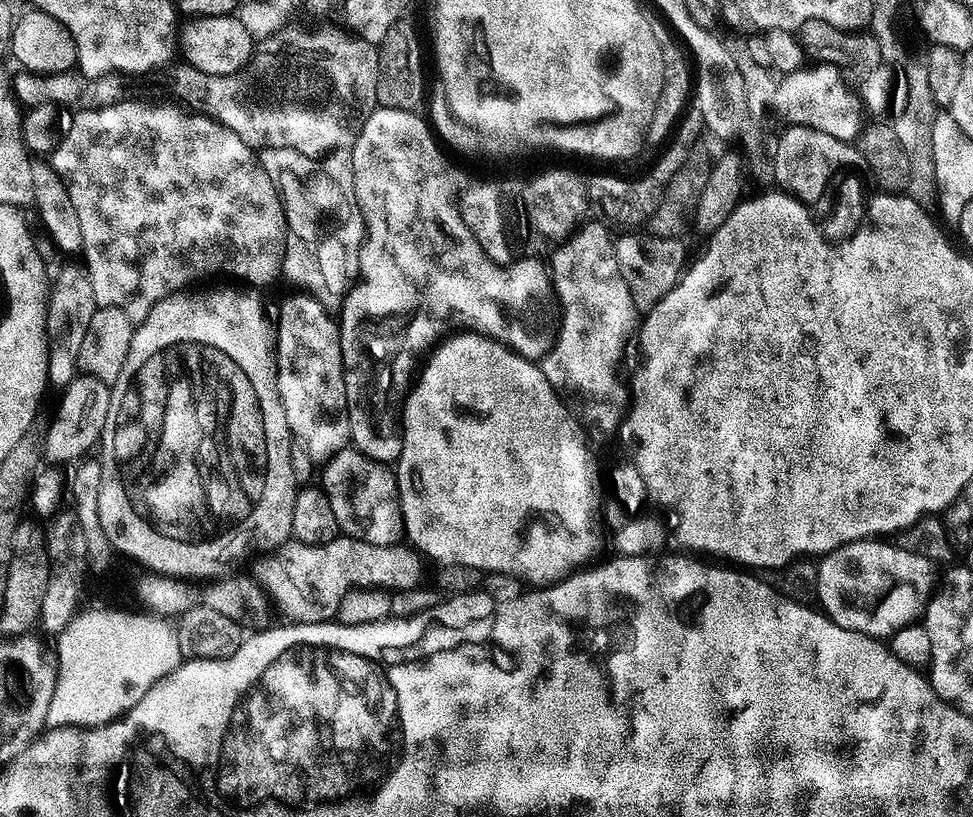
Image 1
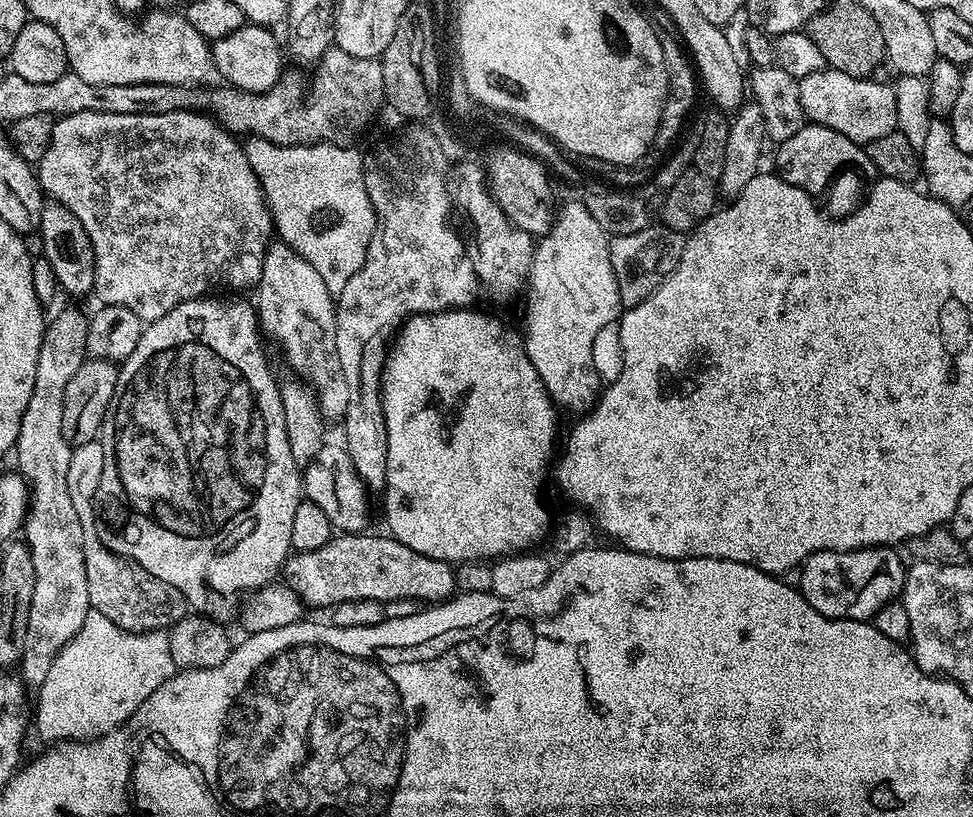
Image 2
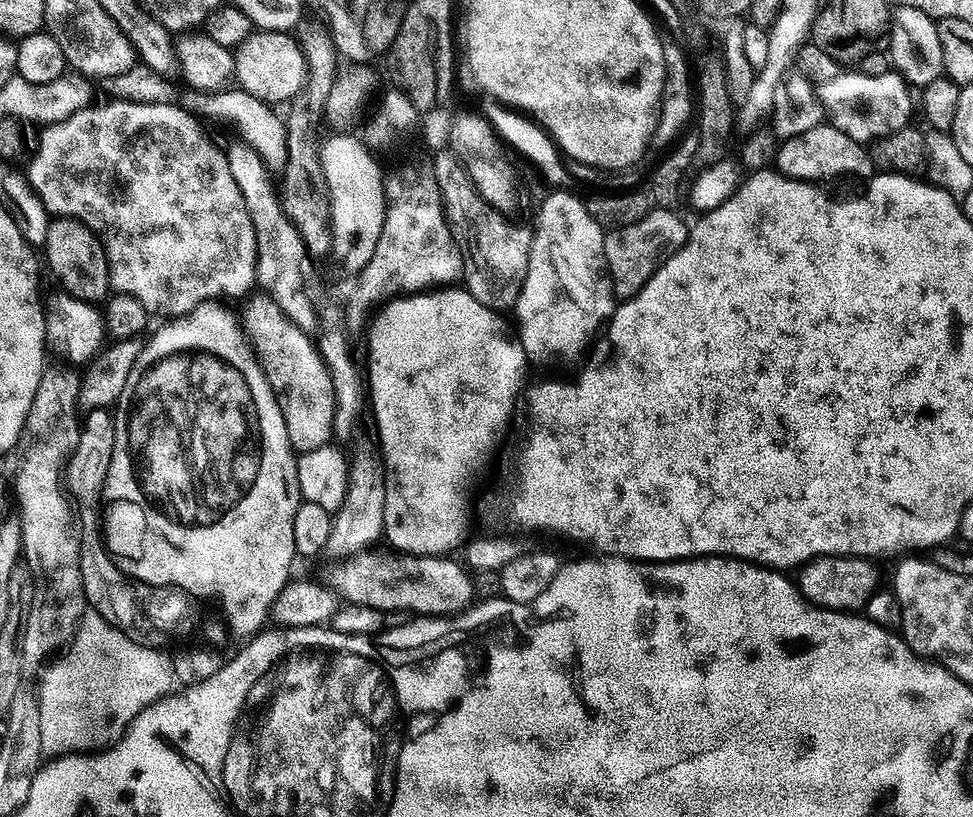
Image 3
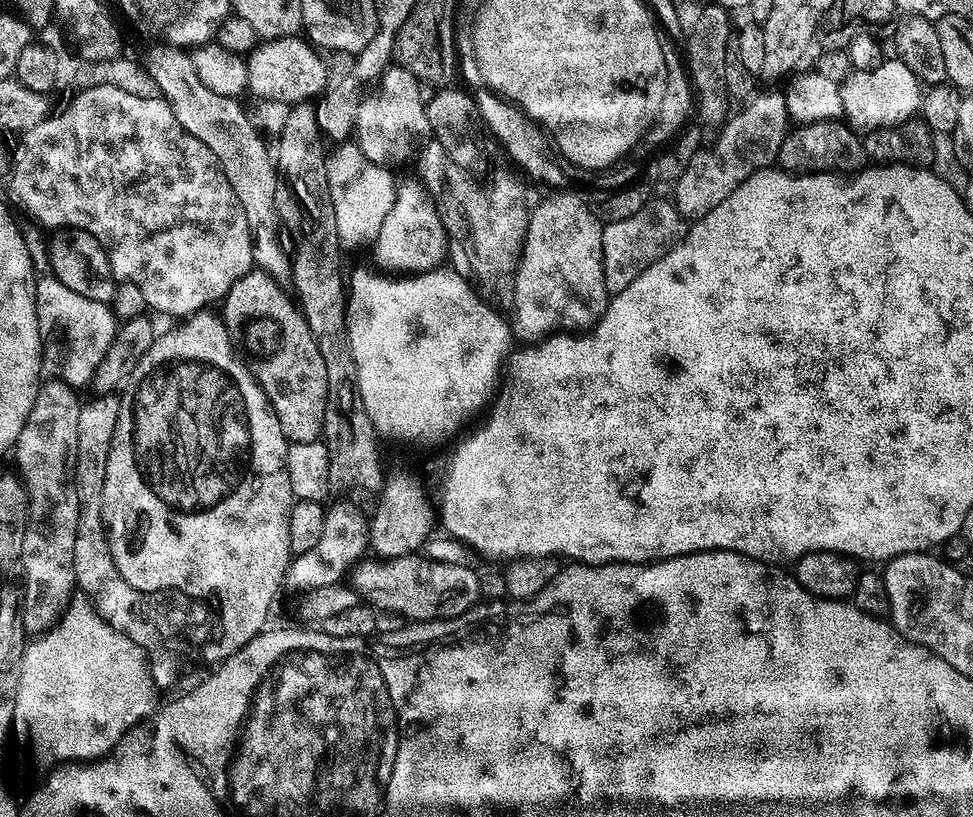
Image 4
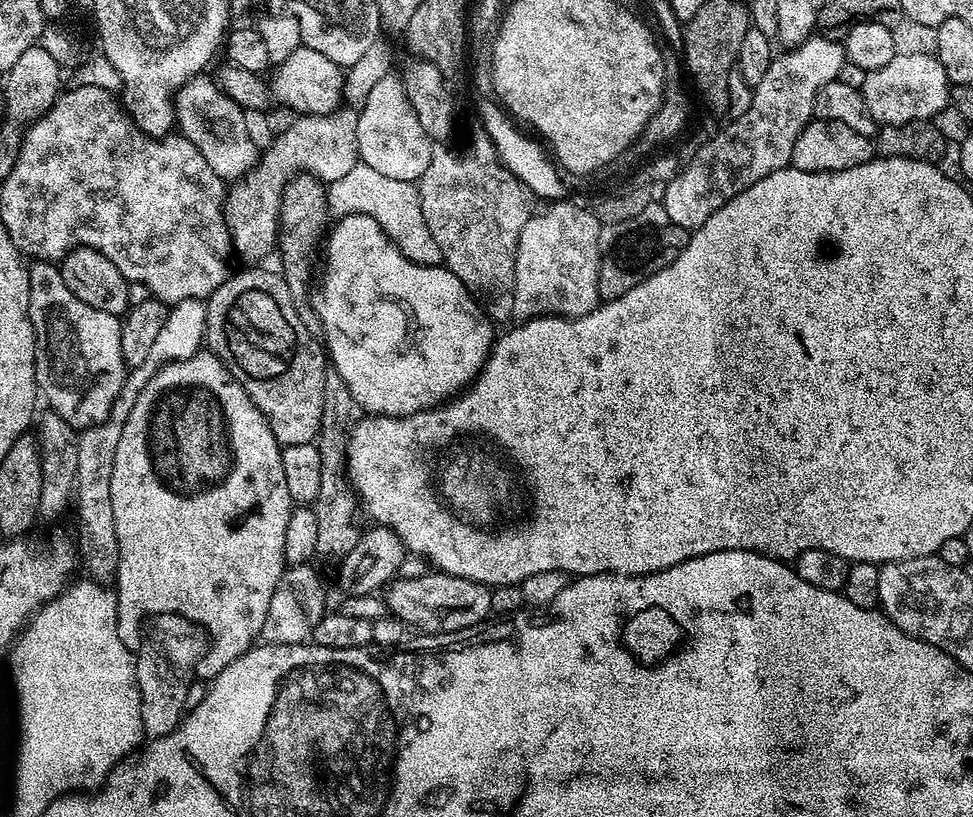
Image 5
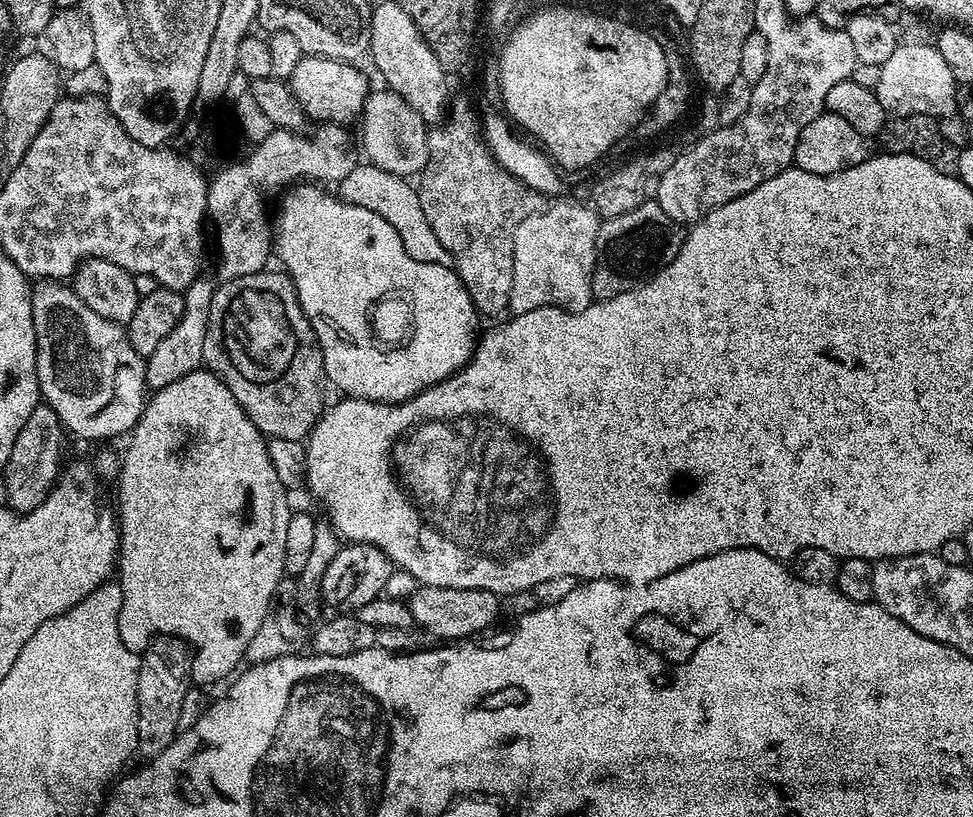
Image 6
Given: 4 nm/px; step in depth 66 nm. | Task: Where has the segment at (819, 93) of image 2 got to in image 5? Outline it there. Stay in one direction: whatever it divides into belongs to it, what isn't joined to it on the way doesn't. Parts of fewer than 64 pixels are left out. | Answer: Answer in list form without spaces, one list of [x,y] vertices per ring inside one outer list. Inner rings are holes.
[[[904,52],[894,56],[886,66],[869,71],[863,78],[862,93],[877,125],[901,124],[911,120],[932,120],[943,108],[949,107],[948,75],[935,55],[924,52]]]

